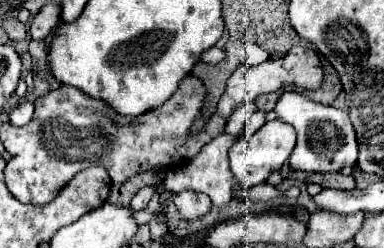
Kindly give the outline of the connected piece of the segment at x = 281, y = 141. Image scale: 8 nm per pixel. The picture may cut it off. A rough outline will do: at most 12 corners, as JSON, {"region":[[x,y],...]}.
{"region":[[279,118],[229,150],[231,172],[247,188],[281,170],[295,130]]}

